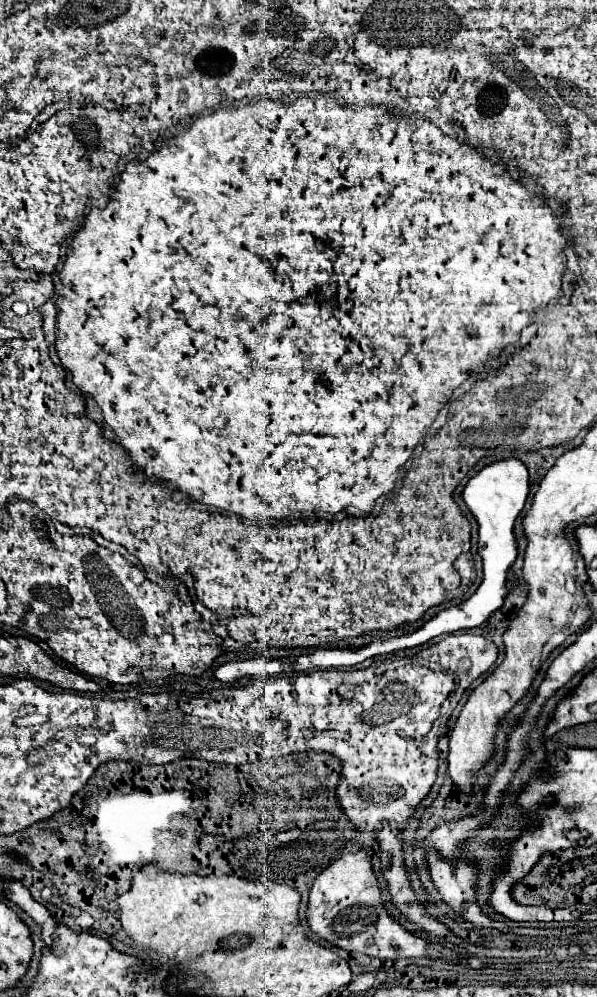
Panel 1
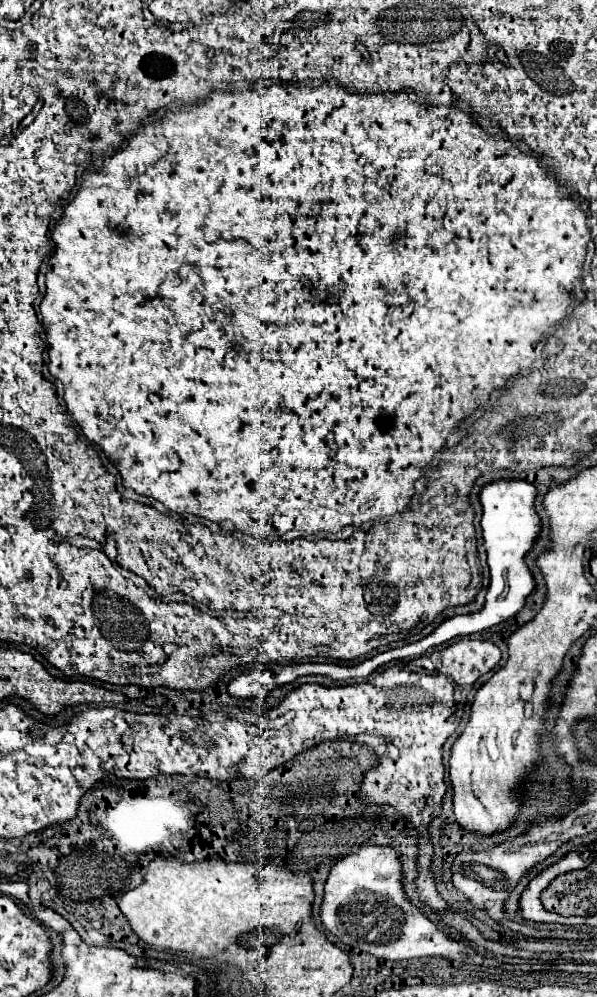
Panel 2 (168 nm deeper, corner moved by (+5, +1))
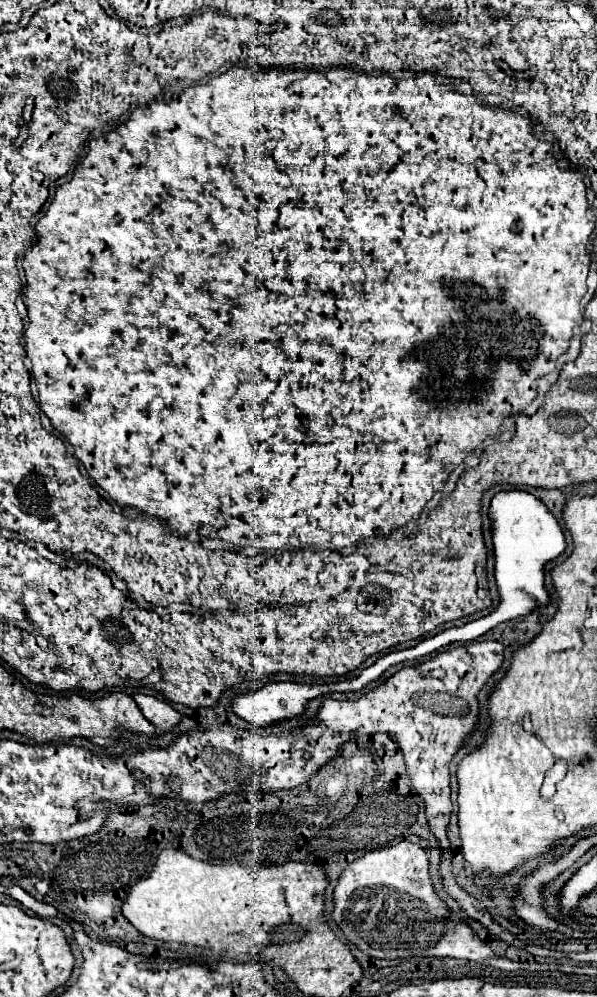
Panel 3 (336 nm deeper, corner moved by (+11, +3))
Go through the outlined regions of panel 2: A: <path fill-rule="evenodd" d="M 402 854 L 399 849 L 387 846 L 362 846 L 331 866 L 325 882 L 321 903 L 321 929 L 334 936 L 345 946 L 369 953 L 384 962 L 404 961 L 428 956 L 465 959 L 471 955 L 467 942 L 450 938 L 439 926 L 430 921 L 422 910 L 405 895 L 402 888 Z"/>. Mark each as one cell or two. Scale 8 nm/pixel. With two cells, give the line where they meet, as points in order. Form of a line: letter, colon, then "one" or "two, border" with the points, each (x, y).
A: one

